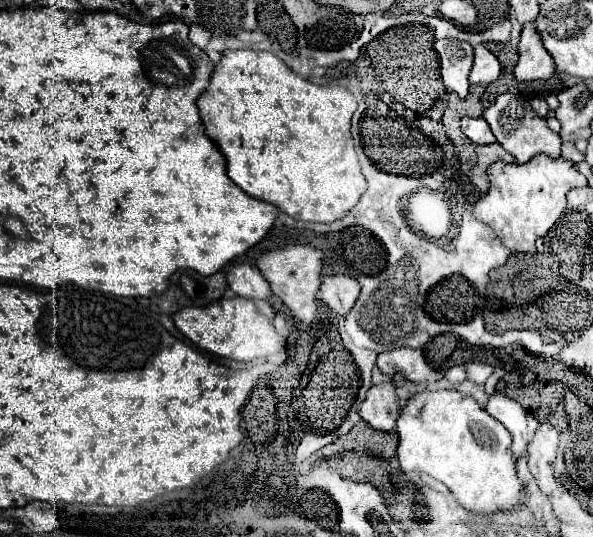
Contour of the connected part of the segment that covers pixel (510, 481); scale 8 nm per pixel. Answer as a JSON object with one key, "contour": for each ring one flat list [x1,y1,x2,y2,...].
{"contour":[[434,389,434,391,418,391,408,399,402,407,400,417,396,421,396,433,400,433,400,469,404,473,418,471,426,473,438,481,442,481,458,499,472,513,492,513,496,509,512,509,524,503,522,483,516,477,516,465,512,461,512,437,508,429,496,421,488,411,478,405,478,401,470,395,462,395,456,389]]}

